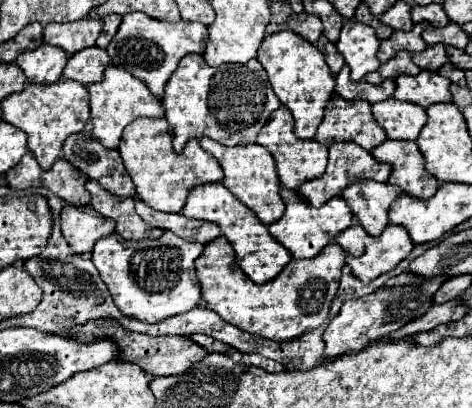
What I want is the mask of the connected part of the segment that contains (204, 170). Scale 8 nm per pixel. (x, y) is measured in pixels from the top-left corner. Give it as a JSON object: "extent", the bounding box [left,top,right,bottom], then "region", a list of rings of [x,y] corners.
{"extent":[118,119,224,213],"region":[[[166,119],[132,121],[124,129],[118,151],[122,155],[128,175],[136,185],[136,193],[146,205],[154,207],[156,211],[180,213],[190,189],[204,183],[218,183],[224,179],[220,163],[210,153],[202,151],[196,139],[190,139],[184,151],[176,155],[176,151],[172,149],[172,137],[168,135],[168,129],[166,129]]]}

